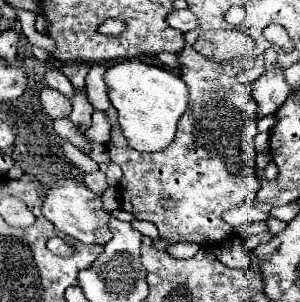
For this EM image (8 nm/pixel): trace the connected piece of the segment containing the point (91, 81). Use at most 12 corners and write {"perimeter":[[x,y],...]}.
{"perimeter":[[94,64],[86,76],[86,93],[94,110],[112,106],[102,80],[106,68]]}

